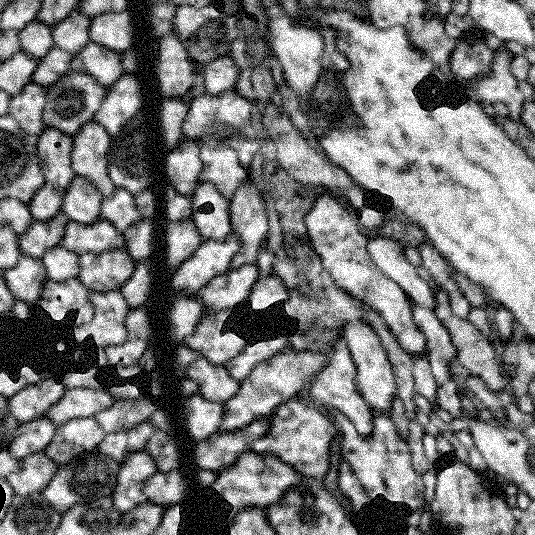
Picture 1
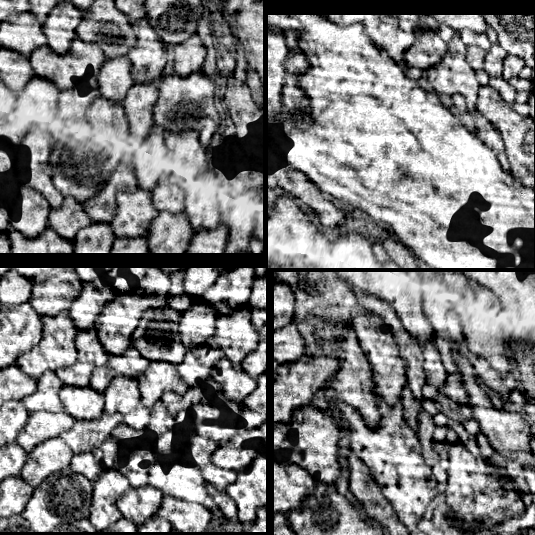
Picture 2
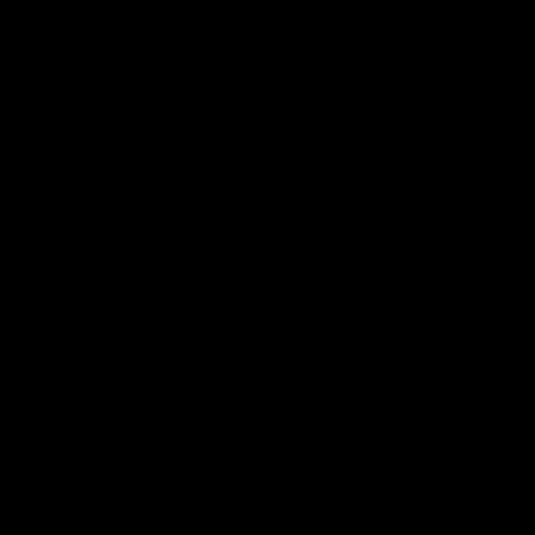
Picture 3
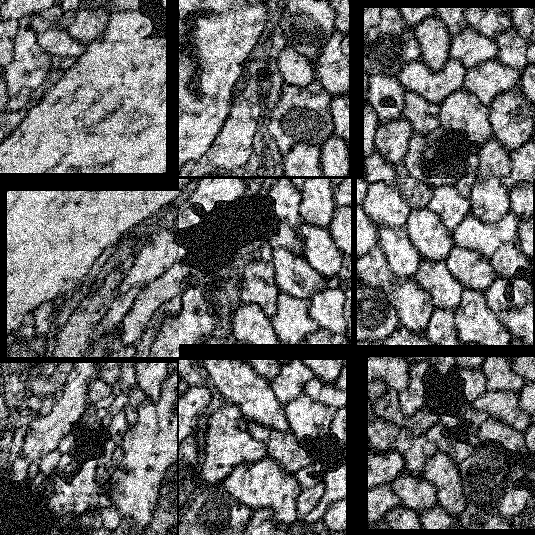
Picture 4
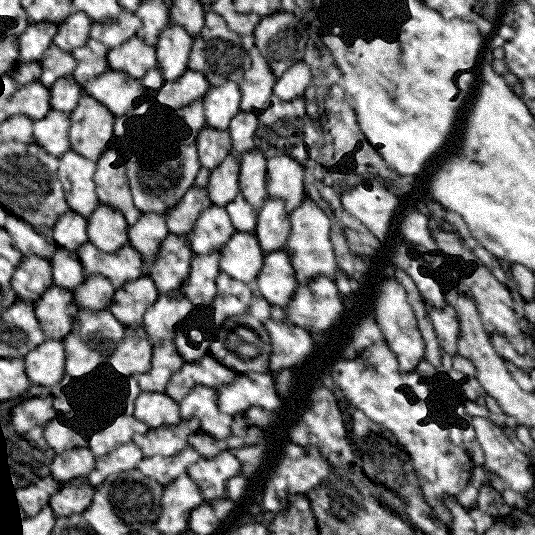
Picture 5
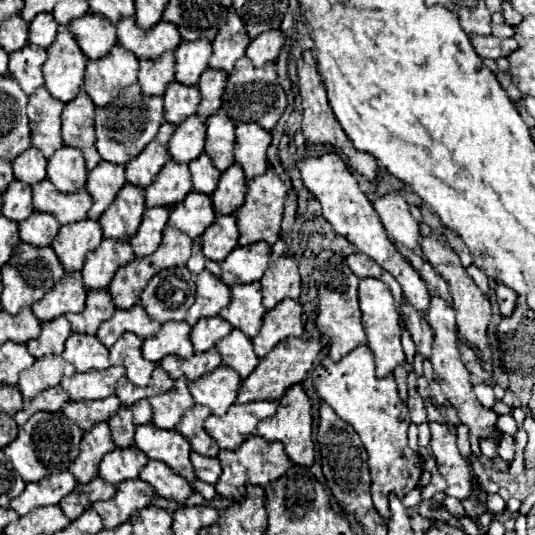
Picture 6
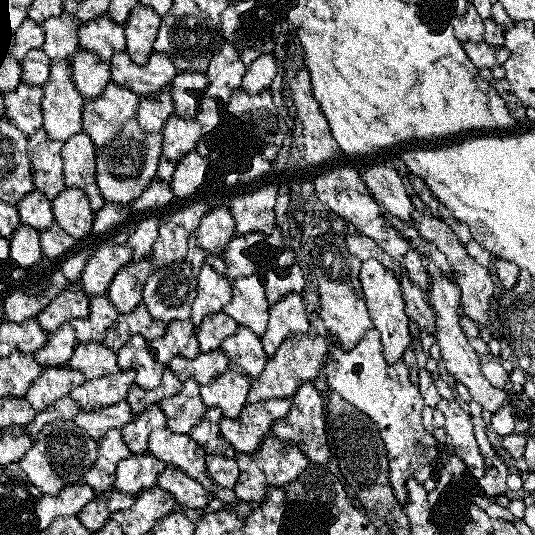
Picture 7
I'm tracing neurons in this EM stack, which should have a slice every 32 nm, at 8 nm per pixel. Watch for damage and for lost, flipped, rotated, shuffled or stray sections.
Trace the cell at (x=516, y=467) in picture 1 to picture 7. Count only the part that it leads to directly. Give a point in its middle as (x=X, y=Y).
(x=464, y=364)

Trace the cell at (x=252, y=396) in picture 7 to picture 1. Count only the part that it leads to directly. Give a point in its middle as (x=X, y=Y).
(x=277, y=381)

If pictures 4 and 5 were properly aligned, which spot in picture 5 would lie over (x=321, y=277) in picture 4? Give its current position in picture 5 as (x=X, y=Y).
(x=288, y=305)

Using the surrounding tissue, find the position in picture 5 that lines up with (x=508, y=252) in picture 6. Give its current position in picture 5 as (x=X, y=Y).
(x=512, y=228)

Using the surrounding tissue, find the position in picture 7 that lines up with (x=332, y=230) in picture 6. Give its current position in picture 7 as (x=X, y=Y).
(x=329, y=211)

